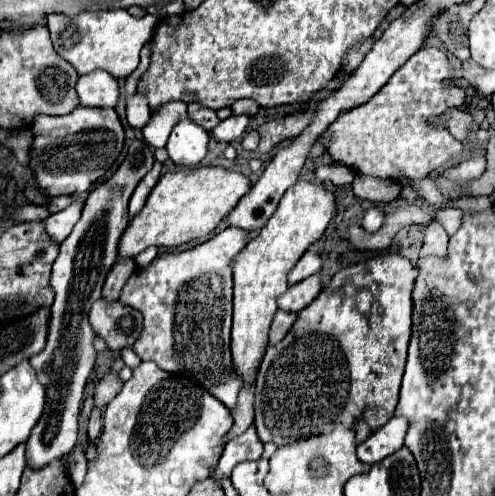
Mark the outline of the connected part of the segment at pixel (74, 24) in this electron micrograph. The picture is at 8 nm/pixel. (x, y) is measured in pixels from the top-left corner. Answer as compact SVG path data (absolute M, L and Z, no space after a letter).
M125 9L111 11L83 11L73 17L61 13L51 13L47 17L47 27L51 31L51 41L55 51L69 61L79 75L91 73L93 69L105 69L113 77L127 77L139 65L139 53L143 45L153 35L157 17L145 15L141 19L129 15Z

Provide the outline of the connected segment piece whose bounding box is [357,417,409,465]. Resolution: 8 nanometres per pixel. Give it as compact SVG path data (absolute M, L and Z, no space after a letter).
M393 417L389 423L375 433L371 433L369 439L357 445L357 457L363 463L379 463L387 455L395 453L397 449L403 447L405 435L407 435L407 419L405 417Z

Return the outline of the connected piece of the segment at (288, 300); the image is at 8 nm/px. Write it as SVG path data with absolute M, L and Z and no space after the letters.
M317 273L297 285L291 285L283 295L279 295L277 305L279 309L287 313L299 313L319 295L319 291L321 291L321 283L319 283L319 273Z

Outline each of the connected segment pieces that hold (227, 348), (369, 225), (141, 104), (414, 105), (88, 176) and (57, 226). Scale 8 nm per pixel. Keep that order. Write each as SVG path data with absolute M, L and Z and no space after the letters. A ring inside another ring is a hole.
M227 227L209 241L195 245L177 253L161 253L151 265L137 267L129 277L129 283L121 289L119 303L133 307L143 313L143 331L135 341L133 349L141 361L155 361L163 371L169 373L189 373L197 369L197 379L205 391L217 397L229 411L237 407L237 395L243 385L241 377L233 369L231 357L231 299L233 299L233 281L231 281L231 259L245 247L247 233ZM175 311L177 311L177 361L175 361Z
M371 207L371 209L367 209L367 211L363 213L363 221L361 221L361 225L363 225L363 229L365 229L367 233L375 233L375 231L379 231L381 225L383 225L383 211L381 211L379 207Z
M139 93L131 99L131 103L127 103L127 121L133 129L137 131L143 131L145 125L149 123L151 119L151 113L147 111L147 103L145 103L145 97L141 97Z
M427 47L421 49L419 55L413 55L405 67L395 71L391 81L367 103L361 107L355 107L353 111L341 115L327 131L327 151L329 155L349 167L355 167L361 175L373 175L373 177L391 177L395 171L403 171L409 179L421 179L429 177L437 167L449 165L463 155L463 145L443 127L435 127L433 119L435 115L447 111L449 107L459 107L465 101L463 89L457 85L451 85L451 71L453 65L449 57L437 49L437 47Z
M77 107L67 115L37 115L31 125L33 143L29 149L29 169L41 189L49 197L83 195L93 183L105 175L123 149L123 127L111 107Z
M77 197L67 209L63 209L63 211L59 211L59 213L55 213L55 215L49 215L49 217L45 219L47 235L51 235L53 241L61 243L61 241L69 235L71 227L75 227L75 223L79 221L81 211L83 211L83 199Z

